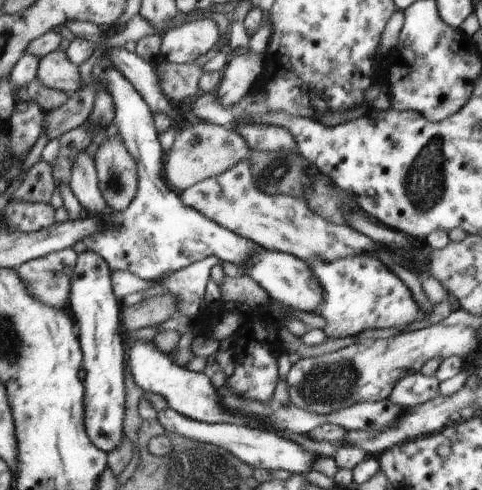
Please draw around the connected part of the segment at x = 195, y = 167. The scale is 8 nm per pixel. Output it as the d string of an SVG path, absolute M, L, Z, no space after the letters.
M189 118L176 131L174 146L164 157L164 178L172 190L180 193L204 179L219 175L248 158L246 140L232 128Z

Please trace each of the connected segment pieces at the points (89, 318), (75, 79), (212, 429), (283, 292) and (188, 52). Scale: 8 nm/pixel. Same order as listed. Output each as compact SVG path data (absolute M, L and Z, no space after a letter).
M82 252L77 258L70 291L70 302L78 322L82 324L82 350L86 350L86 382L90 382L90 438L102 452L113 453L122 444L124 418L124 344L120 336L118 302L112 294L112 271L96 252Z
M62 50L52 51L40 59L37 78L52 90L62 90L68 95L82 90L87 84L82 83L78 66L70 62Z
M166 407L157 413L160 424L166 430L170 430L172 434L179 434L184 438L188 438L188 440L194 440L194 442L202 442L202 444L211 444L223 448L230 451L230 454L237 455L242 462L247 462L254 468L264 468L264 470L270 471L286 470L286 472L289 470L296 474L304 474L304 472L311 470L310 468L314 466L314 460L317 458L312 452L306 452L306 448L298 446L296 442L280 438L280 436L276 436L272 432L264 432L256 430L256 428L250 428L250 426L238 426L237 424L204 423L192 420L192 418L184 416L170 407Z
M264 249L260 250L254 258L250 258L246 262L246 266L242 266L242 268L244 268L244 275L252 277L254 282L258 282L266 289L270 300L277 301L284 307L314 314L316 308L324 302L322 284L318 282L307 262L294 255Z
M208 16L161 35L160 52L170 63L190 64L214 48L220 38L218 25Z

